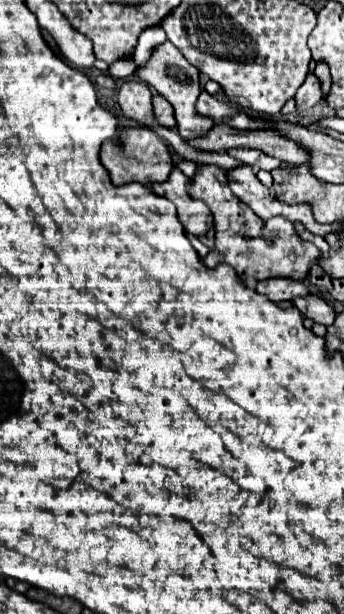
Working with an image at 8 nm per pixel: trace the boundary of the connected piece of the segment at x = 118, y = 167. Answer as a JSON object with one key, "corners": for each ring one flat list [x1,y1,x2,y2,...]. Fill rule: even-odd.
{"corners":[[128,127,120,131,120,139,124,141,124,147,118,147,108,141,104,143,100,153,100,161,106,167,106,171,112,175,110,181,114,185,126,185,132,181,138,181,142,185,152,185,152,183,162,183,168,179,174,165,172,165,168,145,156,135,156,131,148,127]]}

